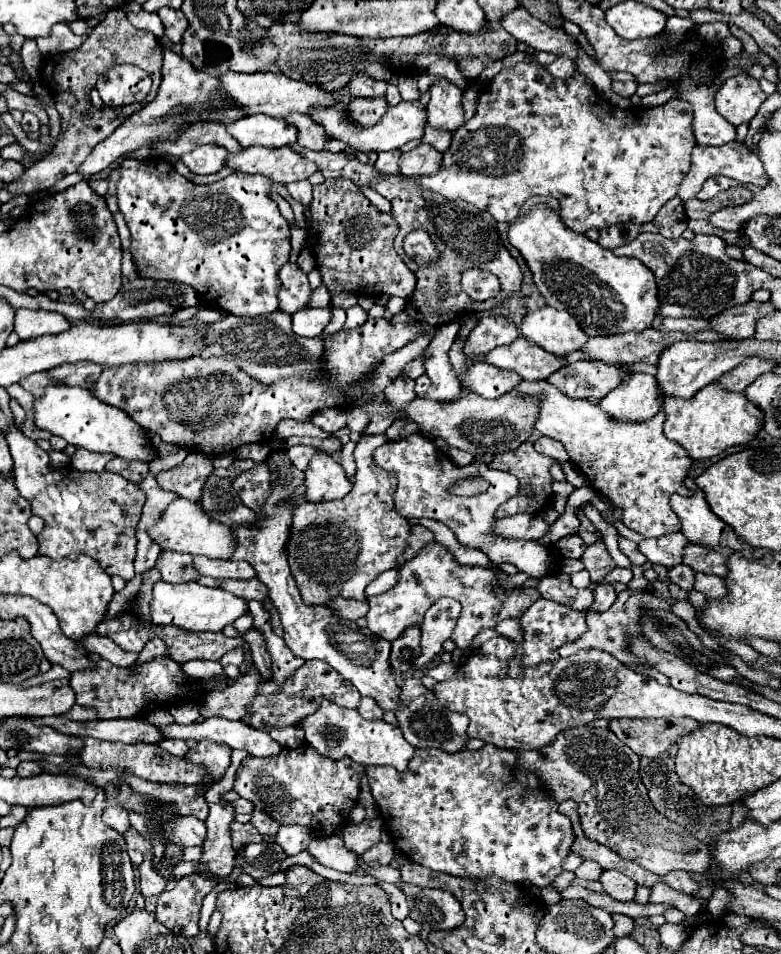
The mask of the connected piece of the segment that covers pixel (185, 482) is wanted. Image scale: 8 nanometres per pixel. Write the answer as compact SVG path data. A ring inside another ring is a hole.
M190 452L186 460L176 466L174 470L160 472L158 474L158 484L164 490L176 492L182 498L188 500L200 500L202 496L202 486L212 474L212 458L204 452Z

